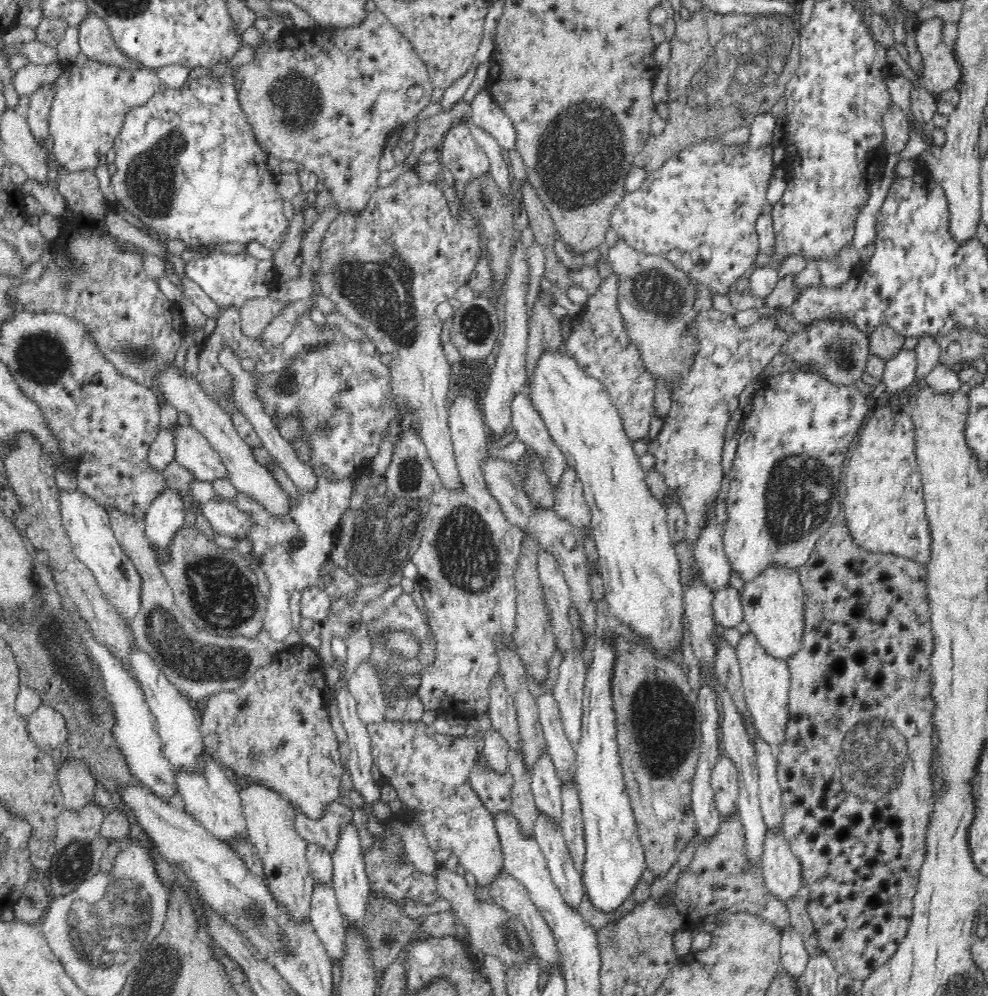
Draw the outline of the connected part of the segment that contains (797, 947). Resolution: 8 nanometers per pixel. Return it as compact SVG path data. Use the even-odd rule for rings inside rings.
M791 924L784 927L781 932L780 948L783 970L796 978L802 976L810 954L806 950L802 935L792 928Z

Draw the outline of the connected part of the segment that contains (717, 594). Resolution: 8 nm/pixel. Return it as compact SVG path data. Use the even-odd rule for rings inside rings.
M731 585L713 591L713 616L727 628L736 627L743 620L743 606L741 605L741 594Z

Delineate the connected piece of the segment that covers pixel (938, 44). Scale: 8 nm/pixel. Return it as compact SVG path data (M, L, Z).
M935 17L915 26L915 39L924 63L923 74L916 85L924 87L934 97L944 90L957 88L961 76L955 55L942 41L944 23Z

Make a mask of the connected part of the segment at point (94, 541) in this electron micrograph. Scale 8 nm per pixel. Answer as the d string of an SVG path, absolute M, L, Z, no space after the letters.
M78 488L59 491L59 507L63 527L76 557L93 572L104 596L121 618L132 621L141 609L142 581L134 563L126 557L114 536L107 510Z

